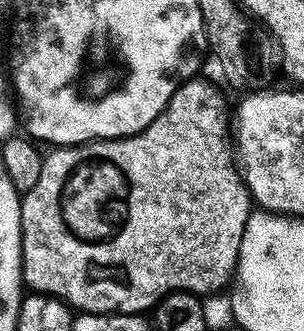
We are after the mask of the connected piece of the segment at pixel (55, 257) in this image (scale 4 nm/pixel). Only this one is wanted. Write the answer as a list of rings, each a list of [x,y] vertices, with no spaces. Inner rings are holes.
[[[196,75],[186,81],[165,103],[161,115],[149,123],[149,127],[135,133],[132,137],[112,137],[89,141],[85,145],[55,147],[43,159],[41,176],[33,191],[22,194],[19,202],[21,211],[21,255],[23,256],[23,283],[31,293],[44,293],[55,297],[64,305],[75,311],[85,313],[130,313],[143,315],[154,310],[163,298],[171,293],[215,293],[218,289],[226,290],[236,276],[238,252],[241,248],[241,237],[245,232],[247,217],[253,212],[251,194],[243,184],[243,178],[233,160],[233,149],[223,136],[229,133],[229,105],[223,93],[211,81],[202,81]]]

